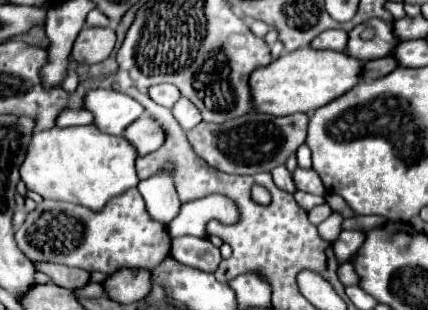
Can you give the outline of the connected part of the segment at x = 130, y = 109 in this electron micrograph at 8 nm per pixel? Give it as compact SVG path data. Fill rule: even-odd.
M109 89L89 91L85 107L95 115L95 125L109 135L123 135L123 131L145 113L143 105L133 97Z

